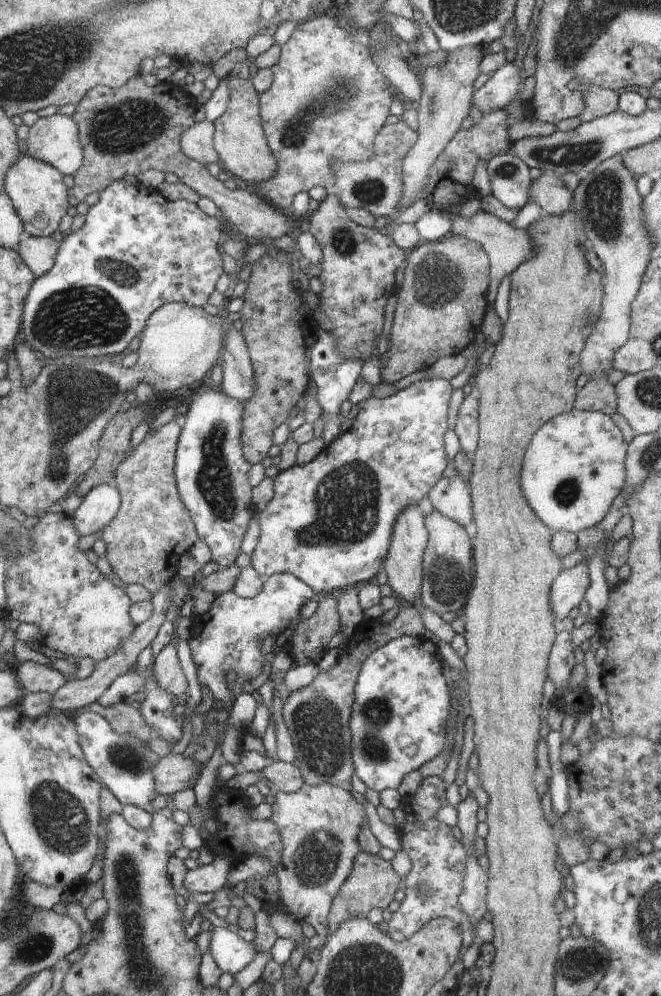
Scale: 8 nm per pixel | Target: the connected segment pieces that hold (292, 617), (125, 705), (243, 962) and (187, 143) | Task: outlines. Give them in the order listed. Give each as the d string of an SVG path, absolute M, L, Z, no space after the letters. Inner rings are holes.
M288 573L273 574L264 579L263 589L249 599L239 597L233 590L217 595L208 612L193 616L187 640L202 694L212 696L213 702L220 704L219 710L230 711L236 698L243 693L244 682L254 680L264 668L262 640L277 636L288 626L297 624L301 620L301 609L313 598L316 598L315 592ZM229 670L237 674L234 682L228 682L226 673Z
M130 700L117 703L114 707L105 710L105 719L112 725L112 728L119 733L134 733L142 740L150 741L151 728L144 720L142 713L132 705Z
M211 926L211 929L213 933L209 951L221 971L233 975L244 970L257 953L254 944L246 942L238 933L225 927Z
M208 119L195 122L181 134L180 150L204 166L210 163L220 164L220 157L214 148L214 133L215 126Z

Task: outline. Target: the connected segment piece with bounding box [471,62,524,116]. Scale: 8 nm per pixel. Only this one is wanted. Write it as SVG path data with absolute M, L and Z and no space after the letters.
M507 62L489 77L484 86L474 91L471 106L476 106L483 116L492 111L504 110L507 104L514 101L521 88L520 83L524 79L522 73L513 62Z

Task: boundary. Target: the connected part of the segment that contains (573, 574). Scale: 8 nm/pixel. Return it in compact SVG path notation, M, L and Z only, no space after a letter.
M584 562L556 575L550 588L549 605L557 625L560 625L574 608L578 608L585 598L588 585L589 568Z

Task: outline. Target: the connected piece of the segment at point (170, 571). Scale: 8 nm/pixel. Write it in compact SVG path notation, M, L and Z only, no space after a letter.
M174 420L160 428L151 428L139 445L120 463L113 480L120 495L120 508L112 522L99 533L99 537L106 543L105 557L114 574L118 574L122 582L142 585L152 594L176 578L180 557L199 540L191 514L180 498L175 479L175 454L180 431L181 424Z

